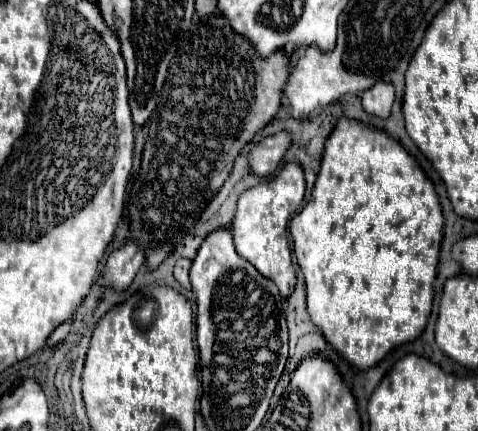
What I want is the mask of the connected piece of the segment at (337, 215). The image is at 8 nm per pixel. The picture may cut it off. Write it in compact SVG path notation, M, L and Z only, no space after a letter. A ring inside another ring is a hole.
M341 117L337 121L333 133L325 141L321 171L319 171L315 187L311 191L311 199L305 203L301 213L297 213L291 219L289 231L291 231L291 237L293 237L293 251L295 251L297 263L303 271L303 275L305 275L309 317L321 329L325 339L357 369L365 371L365 369L377 365L393 347L415 341L423 333L427 319L429 319L429 313L433 309L433 281L435 281L435 273L437 273L437 259L439 259L439 247L441 247L441 237L443 237L443 223L445 223L445 219L443 219L443 211L441 211L441 203L439 203L439 197L435 193L435 187L433 187L431 179L427 179L427 175L423 173L419 163L405 151L405 147L381 129L363 125L357 119Z

